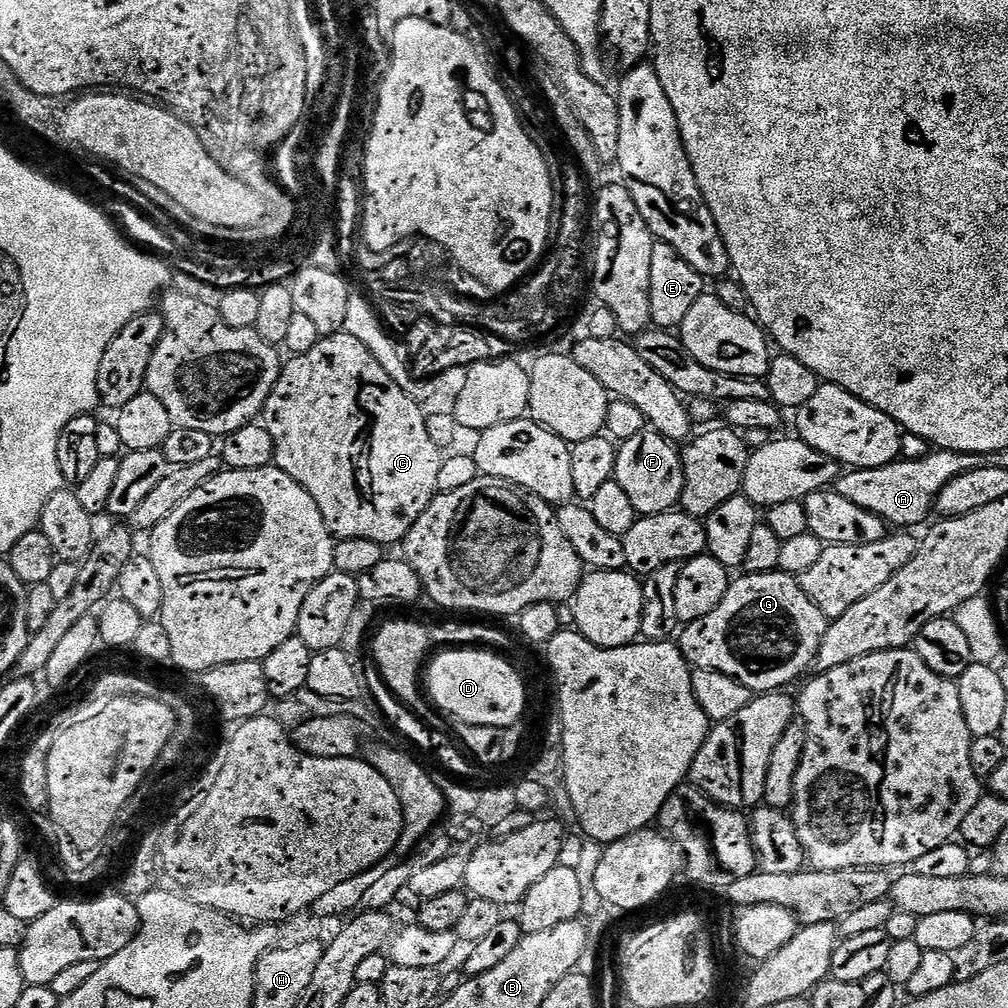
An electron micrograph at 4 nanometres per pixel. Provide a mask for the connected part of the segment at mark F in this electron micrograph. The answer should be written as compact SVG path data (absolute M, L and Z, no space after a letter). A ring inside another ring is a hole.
M645 430L619 445L614 478L618 486L626 490L634 510L640 516L657 516L673 511L679 505L684 489L684 458L681 449L660 433Z

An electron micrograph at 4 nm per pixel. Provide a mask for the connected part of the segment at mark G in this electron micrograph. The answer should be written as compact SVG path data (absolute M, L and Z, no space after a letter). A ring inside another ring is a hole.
M775 571L766 574L754 574L749 572L741 575L741 580L733 579L726 590L726 598L722 598L722 602L718 602L716 609L710 613L707 618L698 618L694 622L683 625L682 631L678 636L678 647L684 659L688 661L693 669L701 668L702 670L718 670L722 674L726 674L730 678L734 678L738 682L742 682L742 686L746 686L753 694L763 694L765 692L779 692L787 689L787 684L792 684L804 671L815 665L816 655L822 646L822 640L830 623L828 617L822 614L822 610L818 610L818 606L814 606L814 602L810 602L810 598L802 590L799 579L788 575L786 572Z

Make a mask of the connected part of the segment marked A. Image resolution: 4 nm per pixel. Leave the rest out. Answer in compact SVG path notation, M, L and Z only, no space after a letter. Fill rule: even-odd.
M936 450L921 461L901 458L882 468L854 468L845 471L836 481L834 490L842 494L842 498L854 502L854 506L862 506L862 510L870 510L870 514L878 514L893 529L912 530L915 524L920 524L928 515L933 515L936 499L949 482L962 474L983 468L985 464L985 457L982 456Z

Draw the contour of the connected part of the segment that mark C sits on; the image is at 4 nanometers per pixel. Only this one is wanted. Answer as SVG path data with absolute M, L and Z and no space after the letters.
M346 331L321 338L314 346L314 350L301 356L292 356L289 361L289 364L287 361L281 367L278 382L274 386L274 390L270 390L270 398L266 398L262 413L264 429L268 431L270 438L274 438L272 458L275 467L290 474L290 478L294 478L294 482L298 482L298 486L302 486L302 490L306 490L306 494L310 494L310 498L314 498L314 502L318 502L318 510L322 510L322 518L326 522L330 534L336 540L370 538L370 542L378 542L385 546L399 545L403 541L404 535L410 530L410 526L414 526L414 522L418 522L418 518L438 494L436 487L438 486L438 470L440 469L442 450L438 446L434 446L434 442L430 442L430 434L426 430L426 412L420 409L423 407L414 398L410 398L410 394L406 394L406 390L402 390L402 386L398 386L398 382L394 382L394 378L390 378L390 374L386 374L386 370L382 370L378 358L374 358L374 354L370 350L366 350L366 346L362 346L362 342L358 342L358 338L354 338Z

